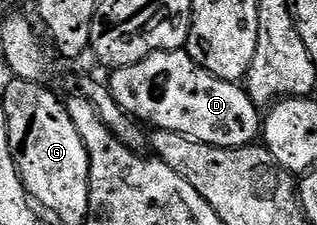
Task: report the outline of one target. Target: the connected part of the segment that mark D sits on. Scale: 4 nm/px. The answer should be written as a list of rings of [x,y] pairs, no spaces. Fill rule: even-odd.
[[[185,51],[168,54],[167,61],[170,79],[163,75],[155,82],[151,70],[134,71],[132,66],[124,66],[117,71],[120,74],[115,74],[109,80],[111,94],[125,113],[140,122],[152,121],[155,129],[180,133],[190,137],[192,141],[200,141],[213,147],[246,149],[254,142],[251,141],[254,137],[256,140],[260,136],[260,108],[251,102],[251,97],[242,84],[217,79],[217,75],[205,71],[205,67],[198,65]]]

